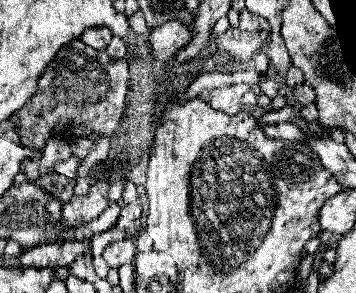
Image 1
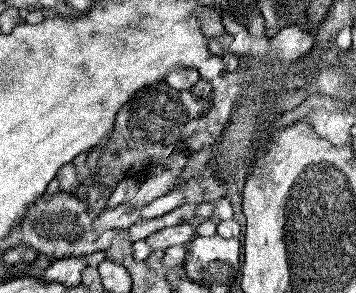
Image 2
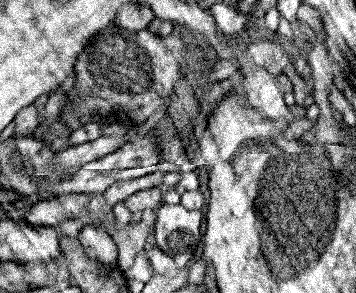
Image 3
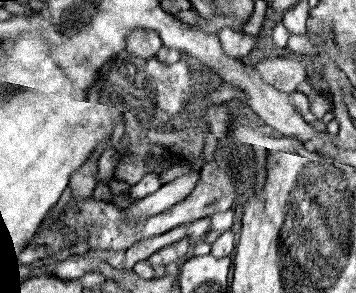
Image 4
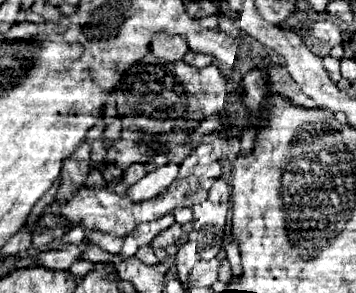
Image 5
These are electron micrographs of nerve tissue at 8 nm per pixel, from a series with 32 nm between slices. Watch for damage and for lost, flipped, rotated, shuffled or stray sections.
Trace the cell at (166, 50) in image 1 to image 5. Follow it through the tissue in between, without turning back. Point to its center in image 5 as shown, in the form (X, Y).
(276, 10)

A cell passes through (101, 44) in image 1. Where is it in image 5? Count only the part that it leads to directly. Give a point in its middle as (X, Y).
(167, 47)

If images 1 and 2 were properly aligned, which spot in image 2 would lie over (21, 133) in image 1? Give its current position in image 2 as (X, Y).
(95, 171)

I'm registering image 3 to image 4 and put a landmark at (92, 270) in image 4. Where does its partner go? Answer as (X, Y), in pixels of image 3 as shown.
(66, 217)

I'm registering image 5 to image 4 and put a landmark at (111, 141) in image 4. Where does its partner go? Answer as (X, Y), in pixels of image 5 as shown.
(103, 128)

